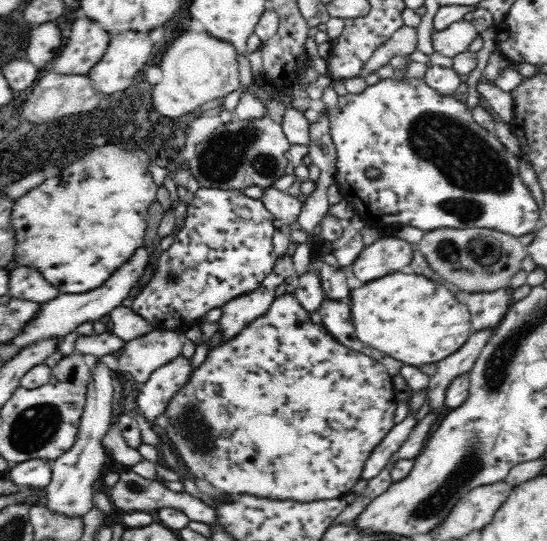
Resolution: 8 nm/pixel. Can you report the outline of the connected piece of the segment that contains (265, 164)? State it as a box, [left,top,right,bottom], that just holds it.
[189,112,291,190]

